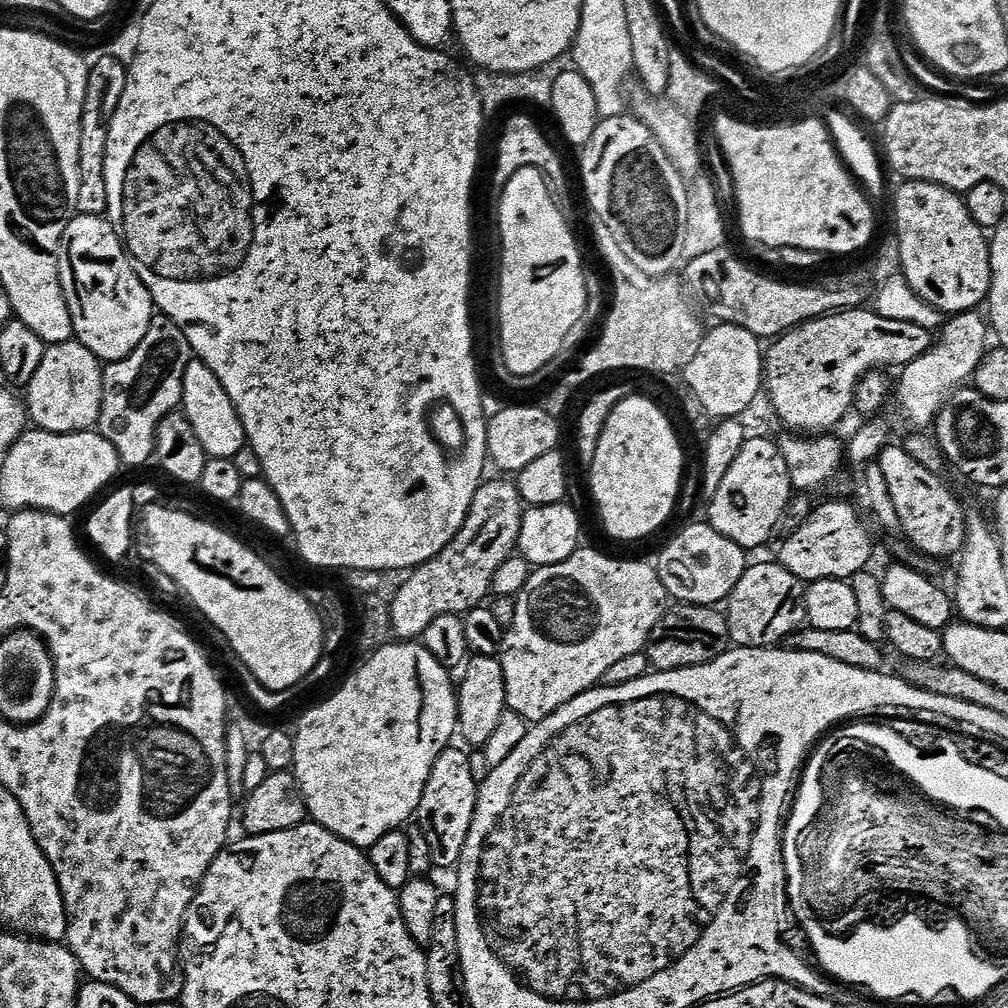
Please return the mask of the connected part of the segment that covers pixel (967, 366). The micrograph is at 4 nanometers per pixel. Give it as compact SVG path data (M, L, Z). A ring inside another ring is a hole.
M973 310L970 312L961 312L953 315L952 320L944 328L944 333L938 336L938 343L929 348L926 354L922 354L917 360L911 360L910 363L903 365L902 371L904 372L900 376L900 384L898 380L898 392L900 388L900 404L904 407L904 412L913 420L916 424L928 424L931 425L936 419L936 414L940 410L941 404L944 403L946 397L957 386L963 385L964 380L967 378L975 377L976 367L985 358L986 347L984 343L987 342L988 336L990 340L990 324L983 315L980 317L979 311Z

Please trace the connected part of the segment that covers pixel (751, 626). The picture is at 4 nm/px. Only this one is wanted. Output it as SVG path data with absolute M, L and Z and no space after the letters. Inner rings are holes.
M779 562L753 563L742 574L726 601L728 634L733 645L741 648L771 648L787 641L805 623L805 581L798 579Z

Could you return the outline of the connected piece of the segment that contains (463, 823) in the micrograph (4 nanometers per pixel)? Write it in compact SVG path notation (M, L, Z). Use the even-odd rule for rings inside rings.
M456 747L445 748L444 753L434 762L418 809L418 825L429 842L430 858L433 869L436 870L452 870L459 865L462 846L466 846L466 838L470 834L470 826L476 813L478 785L470 775L468 752L463 747Z

